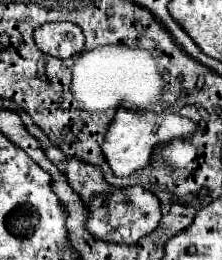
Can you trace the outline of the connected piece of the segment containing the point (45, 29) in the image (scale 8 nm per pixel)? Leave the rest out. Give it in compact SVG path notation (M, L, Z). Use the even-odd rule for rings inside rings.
M49 23L35 29L35 43L47 55L69 59L83 51L85 37L73 23Z

